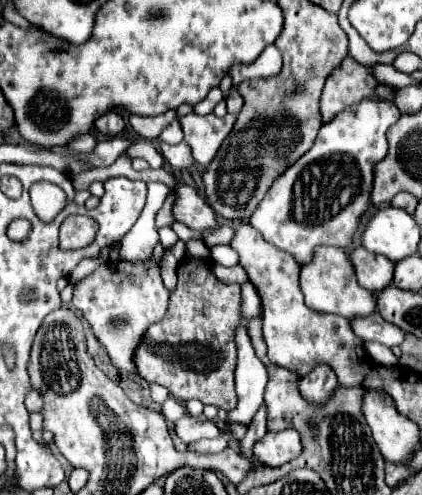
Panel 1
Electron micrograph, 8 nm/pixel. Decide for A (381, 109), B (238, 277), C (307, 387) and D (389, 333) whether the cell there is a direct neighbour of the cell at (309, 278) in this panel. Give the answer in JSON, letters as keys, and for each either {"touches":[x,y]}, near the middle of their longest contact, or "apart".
{"A":{"touches":[321,246]},"B":"apart","C":"apart","D":{"touches":[363,316]}}

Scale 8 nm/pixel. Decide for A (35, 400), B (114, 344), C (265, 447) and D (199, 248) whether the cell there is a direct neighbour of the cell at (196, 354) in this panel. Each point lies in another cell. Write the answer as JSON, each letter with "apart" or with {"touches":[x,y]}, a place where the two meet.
{"A":"apart","B":{"touches":[146,333]},"C":"apart","D":{"touches":[198,257]}}

